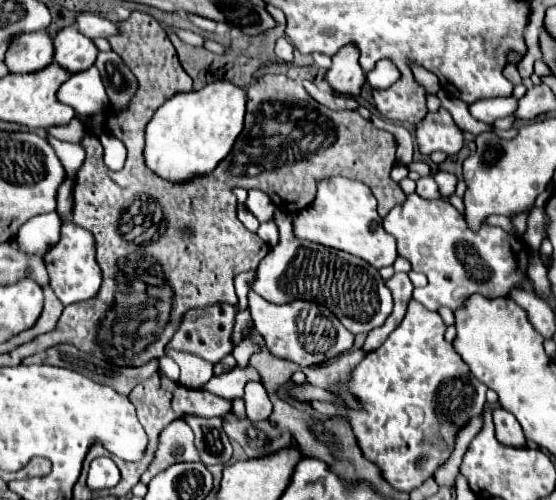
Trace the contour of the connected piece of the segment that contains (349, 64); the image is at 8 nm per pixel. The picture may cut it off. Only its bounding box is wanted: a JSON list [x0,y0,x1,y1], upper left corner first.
[326,45,364,97]

